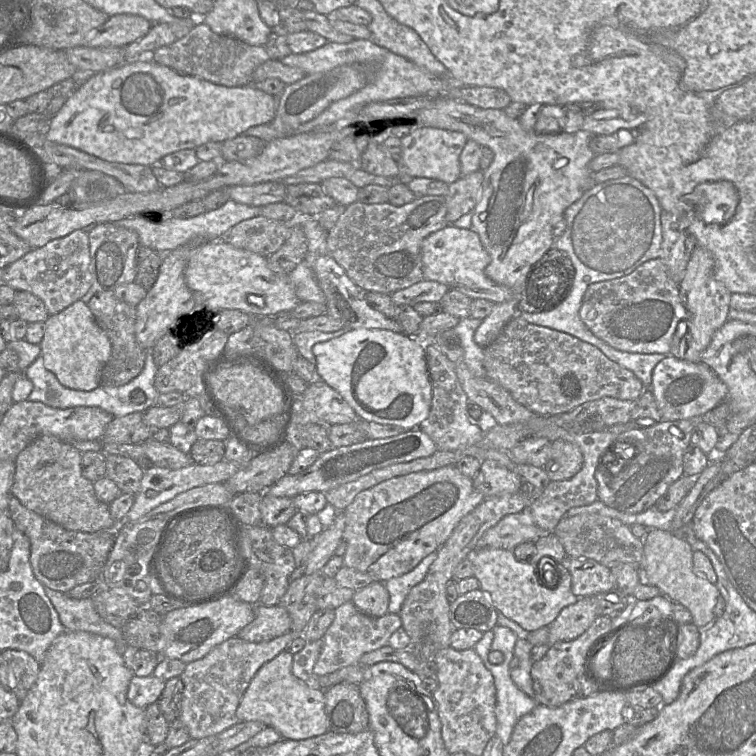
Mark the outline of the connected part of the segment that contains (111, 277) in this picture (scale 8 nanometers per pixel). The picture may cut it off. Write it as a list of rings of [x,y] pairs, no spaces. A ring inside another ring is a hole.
[[[106,222],[94,225],[88,232],[90,246],[90,272],[92,285],[88,292],[80,299],[87,304],[99,292],[114,291],[122,284],[135,281],[136,254],[139,248],[138,234],[127,228]]]

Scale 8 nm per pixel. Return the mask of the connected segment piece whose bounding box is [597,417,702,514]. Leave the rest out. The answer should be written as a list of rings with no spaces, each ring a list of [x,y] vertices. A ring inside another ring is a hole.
[[[693,417],[675,421],[660,421],[649,427],[634,428],[634,434],[636,434],[636,436],[629,442],[634,443],[634,446],[631,444],[627,446],[633,450],[627,449],[625,456],[623,452],[619,455],[620,457],[622,456],[623,459],[628,458],[628,463],[623,464],[623,469],[618,474],[612,475],[610,471],[606,469],[605,463],[601,463],[602,481],[597,480],[598,499],[613,509],[629,514],[638,514],[653,507],[656,501],[666,493],[669,486],[684,475],[683,456],[687,447],[690,445],[691,435],[700,422],[702,422],[701,417]]]

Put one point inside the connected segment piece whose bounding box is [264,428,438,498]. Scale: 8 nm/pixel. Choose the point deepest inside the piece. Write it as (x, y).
(338, 466)

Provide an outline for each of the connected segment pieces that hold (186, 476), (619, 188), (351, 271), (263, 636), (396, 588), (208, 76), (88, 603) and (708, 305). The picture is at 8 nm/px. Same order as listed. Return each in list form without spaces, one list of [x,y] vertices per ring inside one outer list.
[[[222,459],[213,465],[198,465],[193,463],[189,466],[177,470],[160,468],[153,465],[144,471],[144,475],[140,483],[140,490],[135,495],[134,503],[127,514],[120,521],[116,521],[112,528],[104,530],[109,531],[116,537],[118,531],[124,526],[124,524],[138,520],[152,509],[156,508],[162,503],[171,500],[176,495],[194,487],[213,483],[224,483],[237,471],[243,468],[245,467],[241,467],[238,462],[230,462],[225,459]]]
[[[630,175],[595,184],[564,211],[566,230],[554,240],[554,247],[566,252],[573,264],[570,288],[565,299],[549,311],[517,313],[530,323],[566,332],[597,347],[607,358],[632,371],[645,388],[650,388],[654,367],[667,355],[633,353],[613,348],[588,329],[579,316],[579,310],[590,284],[626,276],[646,261],[660,256],[663,240],[661,212],[654,192]]]
[[[420,196],[402,206],[356,201],[345,206],[334,227],[328,231],[327,254],[362,291],[391,295],[424,279],[421,243],[448,225],[446,213],[444,196]]]
[[[255,605],[255,618],[243,627],[237,637],[248,642],[268,642],[287,633],[291,618],[287,610],[279,605]]]
[[[434,551],[424,557],[419,564],[410,572],[391,578],[384,584],[390,595],[388,613],[399,614],[407,595],[410,590],[422,582],[427,575],[428,569],[431,564],[436,560],[438,552]]]
[[[205,23],[196,25],[176,42],[158,48],[148,58],[178,73],[227,87],[251,85],[255,69],[270,59],[264,46],[252,46],[234,37],[217,34]]]
[[[47,587],[44,588],[66,631],[85,631],[111,638],[123,655],[127,644],[121,629],[107,624],[100,617],[91,598],[73,599],[66,593],[51,590]]]
[[[695,247],[679,284],[679,291],[688,316],[678,323],[669,354],[680,360],[701,362],[702,353],[710,345],[715,332],[728,320],[730,310],[731,293],[715,278],[715,260],[710,251]]]

